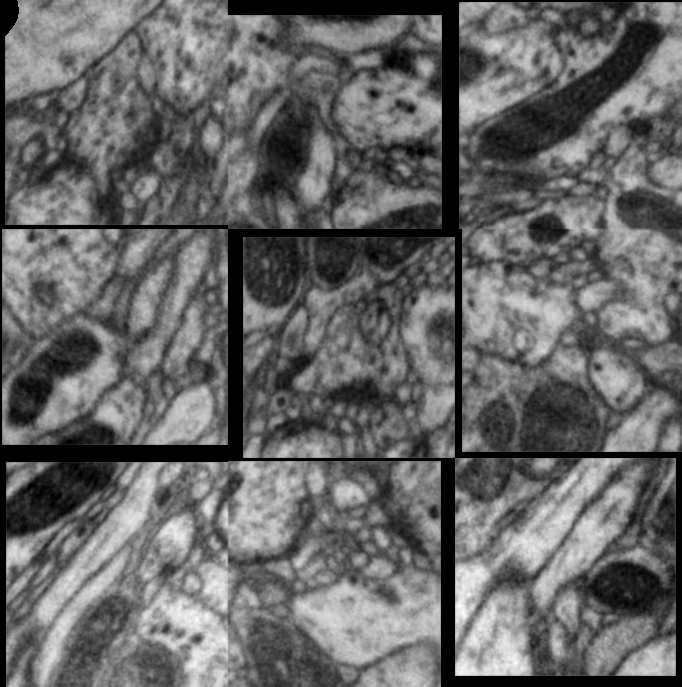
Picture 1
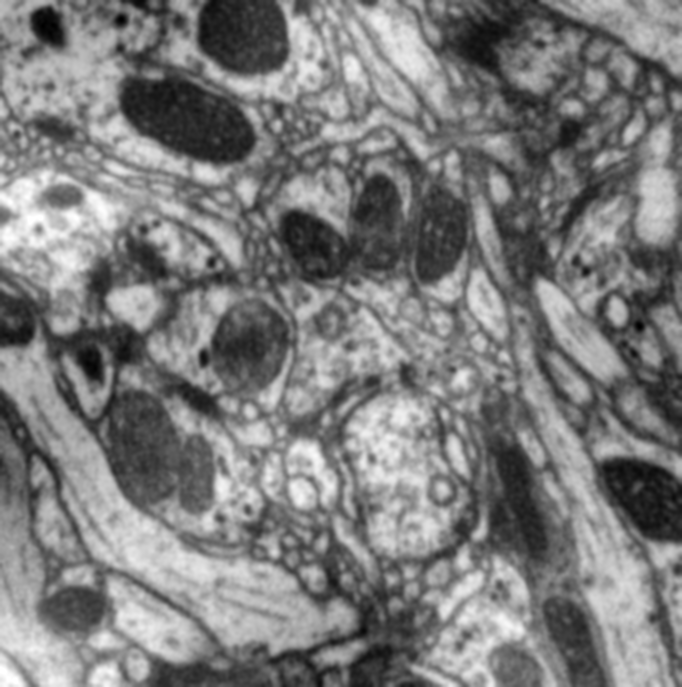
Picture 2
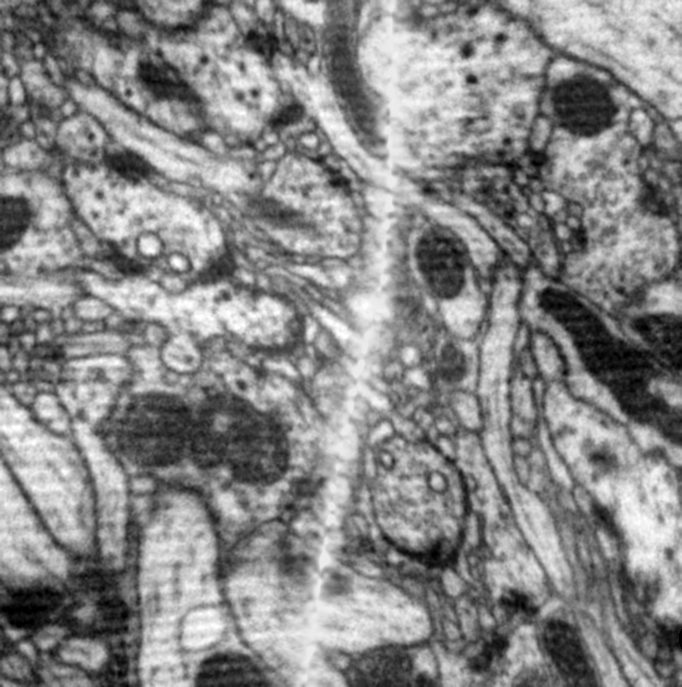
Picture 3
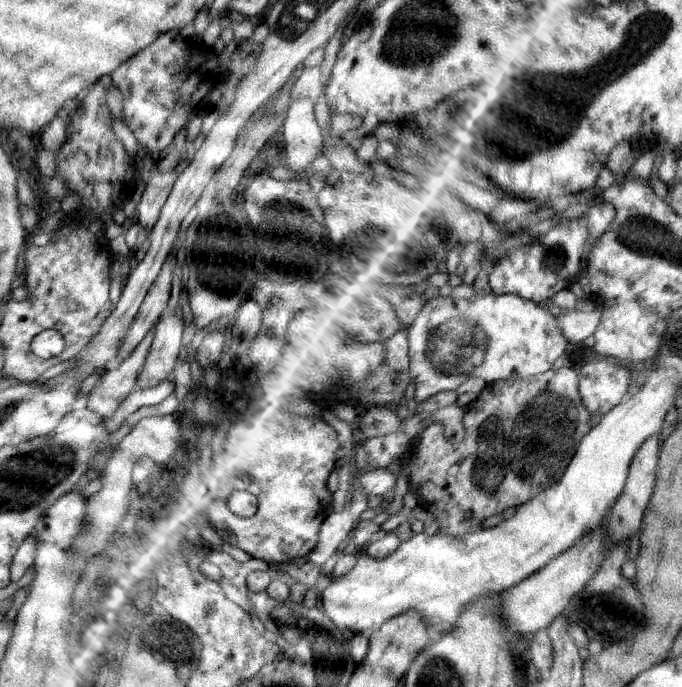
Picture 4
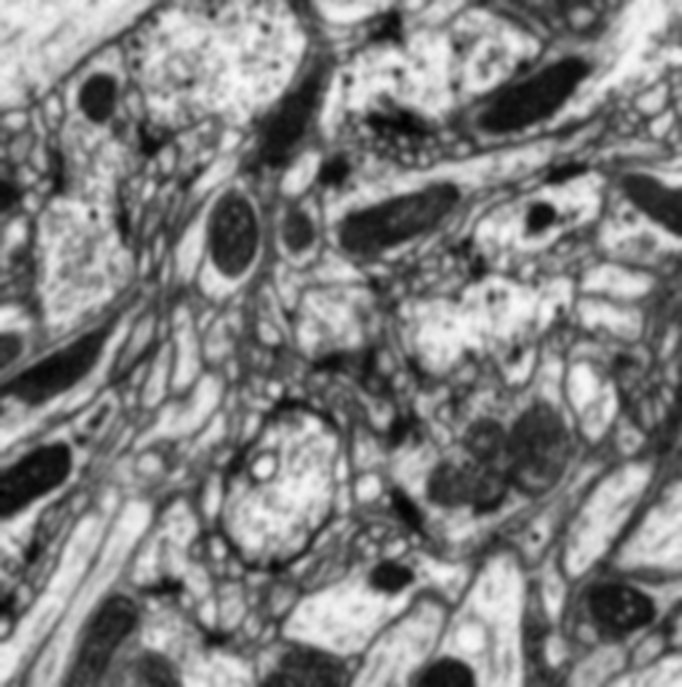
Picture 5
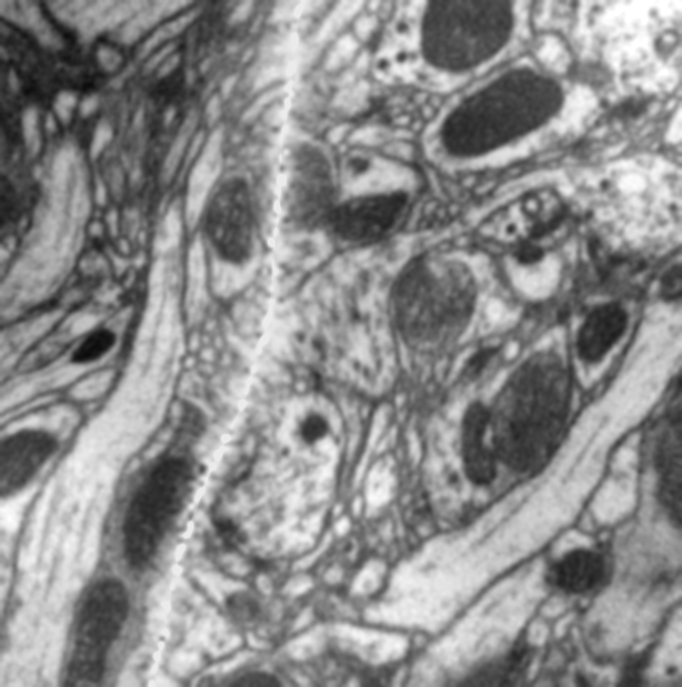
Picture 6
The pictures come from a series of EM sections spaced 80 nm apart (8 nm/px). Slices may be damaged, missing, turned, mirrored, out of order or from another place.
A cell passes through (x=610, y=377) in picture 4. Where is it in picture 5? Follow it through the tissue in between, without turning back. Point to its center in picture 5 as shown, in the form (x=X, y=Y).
(x=593, y=394)

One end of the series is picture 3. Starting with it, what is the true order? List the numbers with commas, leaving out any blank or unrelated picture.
3, 5, 1, 4, 2, 6

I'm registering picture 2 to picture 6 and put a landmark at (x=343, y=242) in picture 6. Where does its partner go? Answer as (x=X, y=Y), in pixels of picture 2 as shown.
(x=340, y=283)

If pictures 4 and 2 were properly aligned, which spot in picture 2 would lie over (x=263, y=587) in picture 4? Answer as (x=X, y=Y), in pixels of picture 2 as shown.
(x=428, y=591)

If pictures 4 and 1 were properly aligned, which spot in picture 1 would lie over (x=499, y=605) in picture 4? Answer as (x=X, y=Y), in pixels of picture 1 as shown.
(x=508, y=615)

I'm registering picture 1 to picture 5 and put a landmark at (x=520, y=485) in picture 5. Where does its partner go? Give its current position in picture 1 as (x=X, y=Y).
(x=528, y=467)

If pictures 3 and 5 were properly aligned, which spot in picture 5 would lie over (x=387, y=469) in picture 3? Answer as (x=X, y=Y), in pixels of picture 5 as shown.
(x=321, y=455)

